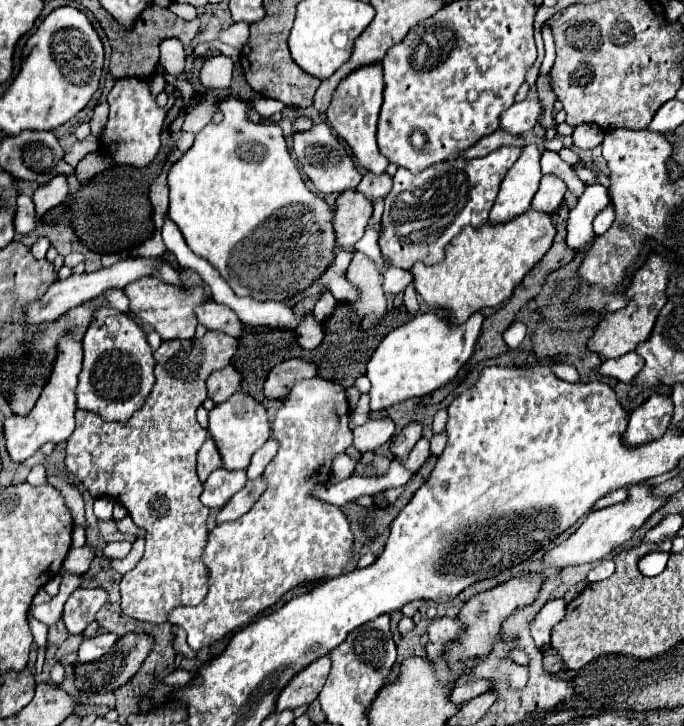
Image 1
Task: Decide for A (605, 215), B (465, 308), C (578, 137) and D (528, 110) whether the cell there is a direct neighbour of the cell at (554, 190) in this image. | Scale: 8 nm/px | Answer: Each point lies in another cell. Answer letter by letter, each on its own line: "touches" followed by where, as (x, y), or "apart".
A: apart
B: touches (542, 211)
C: apart
D: apart

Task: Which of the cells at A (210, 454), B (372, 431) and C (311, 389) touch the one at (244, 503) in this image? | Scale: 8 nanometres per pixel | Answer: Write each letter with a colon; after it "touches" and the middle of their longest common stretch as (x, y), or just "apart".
A: apart
B: apart
C: touches (251, 505)

